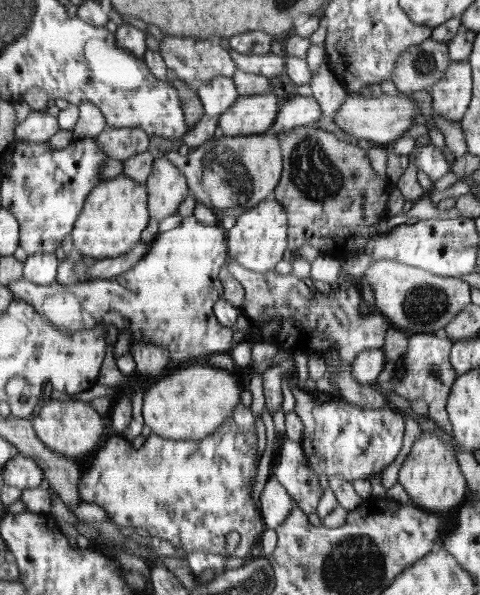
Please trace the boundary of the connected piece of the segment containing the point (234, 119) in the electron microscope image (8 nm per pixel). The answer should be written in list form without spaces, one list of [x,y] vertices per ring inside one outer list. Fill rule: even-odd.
[[[274,91],[254,95],[239,95],[218,118],[220,136],[244,137],[270,132],[276,121],[280,102]]]

